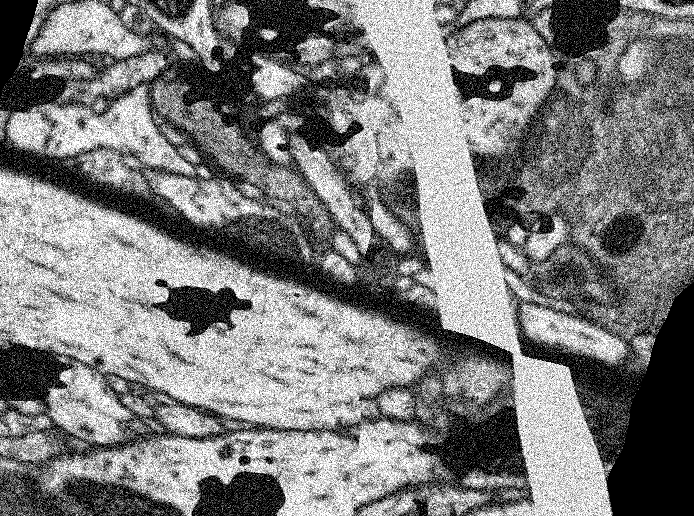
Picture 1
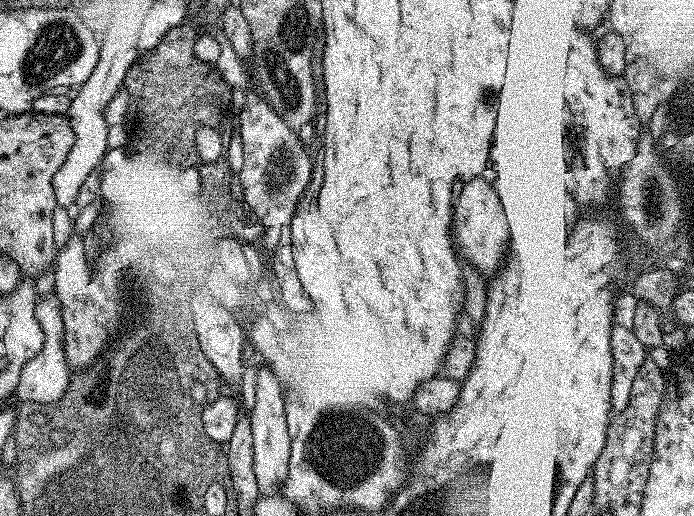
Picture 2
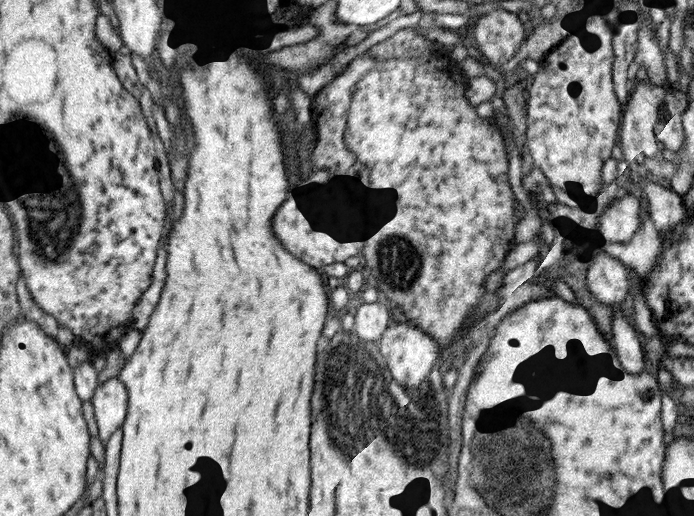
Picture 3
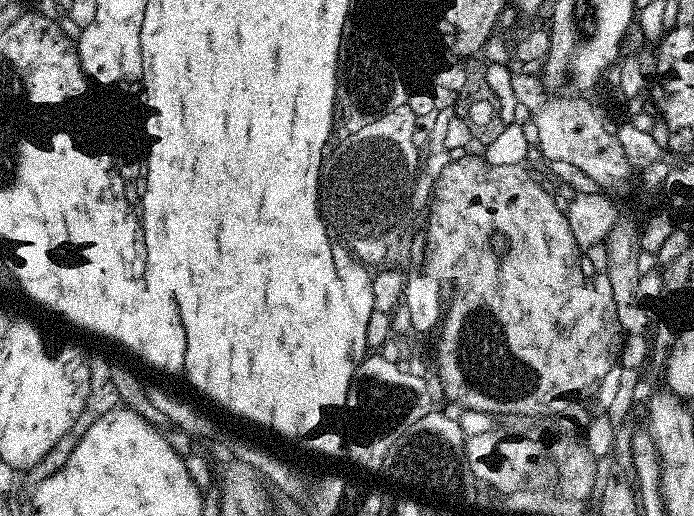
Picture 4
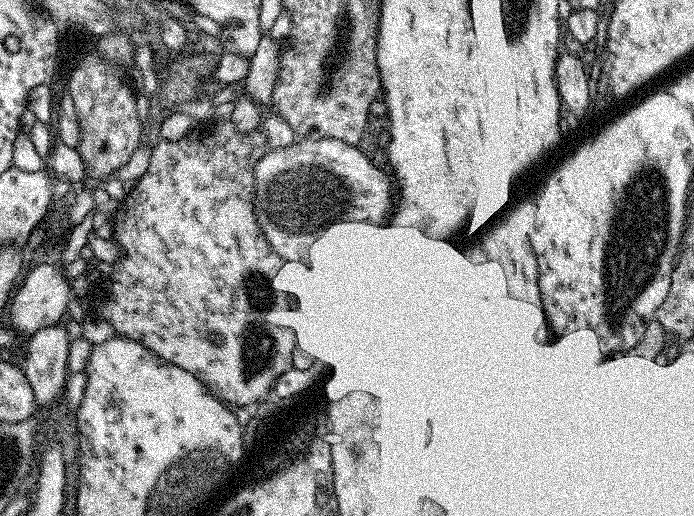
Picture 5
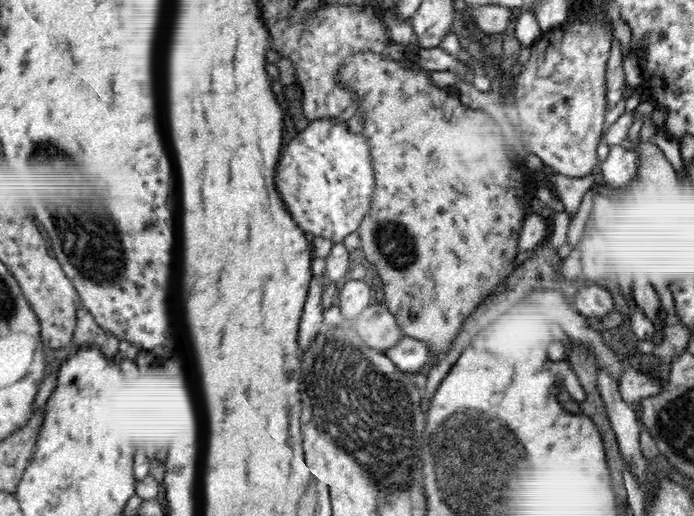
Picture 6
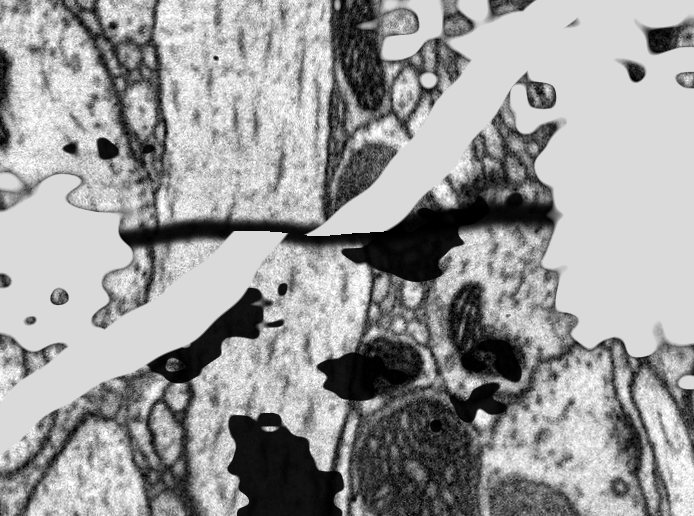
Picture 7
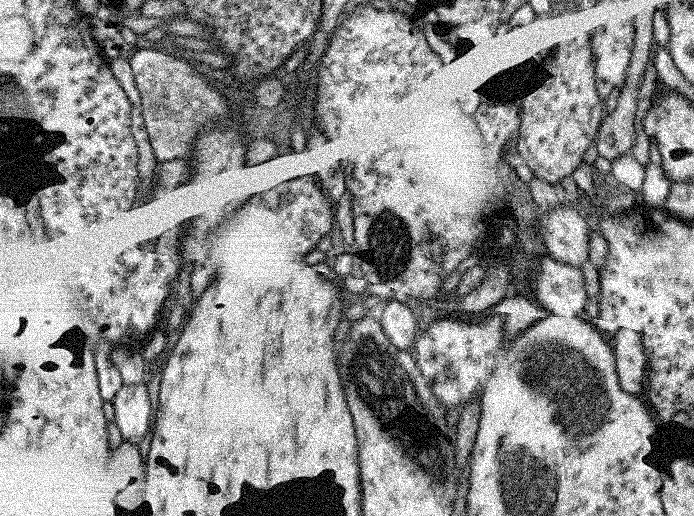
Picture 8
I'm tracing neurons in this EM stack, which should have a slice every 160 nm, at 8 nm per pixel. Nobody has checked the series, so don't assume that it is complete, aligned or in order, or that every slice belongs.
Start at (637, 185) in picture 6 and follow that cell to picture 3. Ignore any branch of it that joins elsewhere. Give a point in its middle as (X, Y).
(637, 139)

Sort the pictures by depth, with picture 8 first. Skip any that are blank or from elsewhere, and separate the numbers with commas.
8, 3, 6, 5, 7, 4, 1, 2

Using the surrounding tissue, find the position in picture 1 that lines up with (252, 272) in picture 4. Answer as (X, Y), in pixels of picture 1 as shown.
(292, 344)

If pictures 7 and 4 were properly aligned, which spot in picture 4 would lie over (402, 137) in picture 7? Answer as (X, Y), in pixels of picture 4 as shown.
(399, 134)

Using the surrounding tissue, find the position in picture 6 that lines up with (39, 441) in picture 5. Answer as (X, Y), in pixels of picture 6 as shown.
(636, 419)

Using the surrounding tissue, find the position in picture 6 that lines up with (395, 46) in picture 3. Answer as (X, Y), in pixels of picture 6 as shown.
(359, 19)

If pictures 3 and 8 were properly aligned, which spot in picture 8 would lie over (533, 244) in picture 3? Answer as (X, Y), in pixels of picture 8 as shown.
(529, 246)

